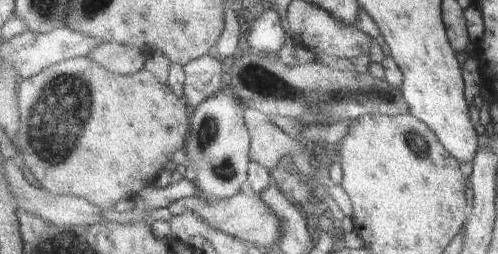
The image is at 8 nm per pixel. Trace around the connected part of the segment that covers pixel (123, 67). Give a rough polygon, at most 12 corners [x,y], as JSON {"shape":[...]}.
{"shape":[[104,43],[90,57],[122,75],[144,69],[140,49]]}

